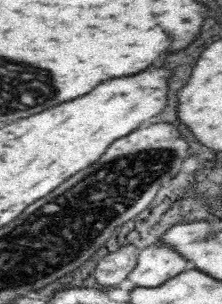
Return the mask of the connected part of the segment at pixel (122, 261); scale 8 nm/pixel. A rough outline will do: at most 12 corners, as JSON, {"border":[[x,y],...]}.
{"border":[[134,245],[102,257],[94,276],[100,285],[115,287],[138,263]]}

